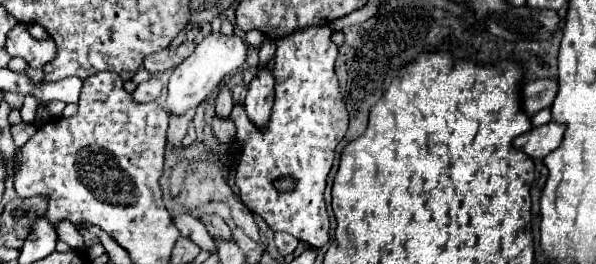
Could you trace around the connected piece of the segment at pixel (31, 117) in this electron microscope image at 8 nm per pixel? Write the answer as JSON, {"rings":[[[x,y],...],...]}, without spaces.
{"rings":[[[25,96],[25,104],[21,108],[21,116],[25,124],[35,124],[35,112],[37,112],[37,100],[33,96]]]}

